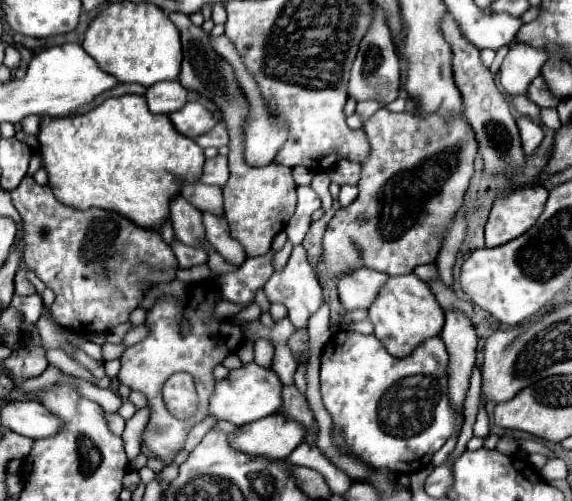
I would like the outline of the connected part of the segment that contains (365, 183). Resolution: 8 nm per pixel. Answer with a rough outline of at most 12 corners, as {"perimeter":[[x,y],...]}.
{"perimeter":[[463,117],[363,125],[359,195],[323,237],[323,281],[435,263],[463,207]]}

